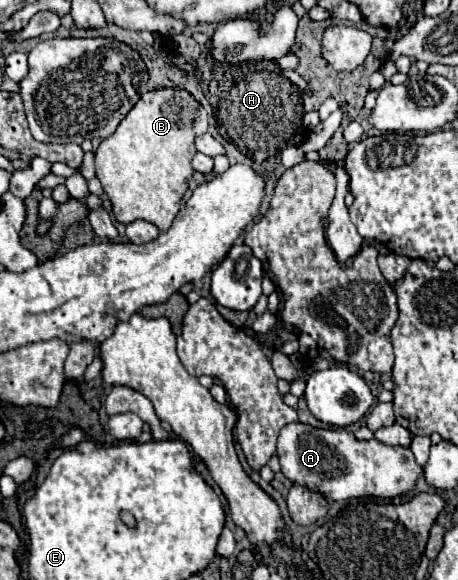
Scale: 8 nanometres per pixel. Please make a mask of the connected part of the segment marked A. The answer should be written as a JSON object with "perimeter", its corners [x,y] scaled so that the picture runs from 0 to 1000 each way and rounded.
{"perimeter":[[[659,728],[624,731],[611,741],[607,790],[629,828],[672,838],[734,866],[790,855],[865,859],[900,845],[913,821],[921,821],[921,807],[904,797],[895,772],[847,769],[817,755],[777,759],[769,745],[734,738],[686,738]]]}

